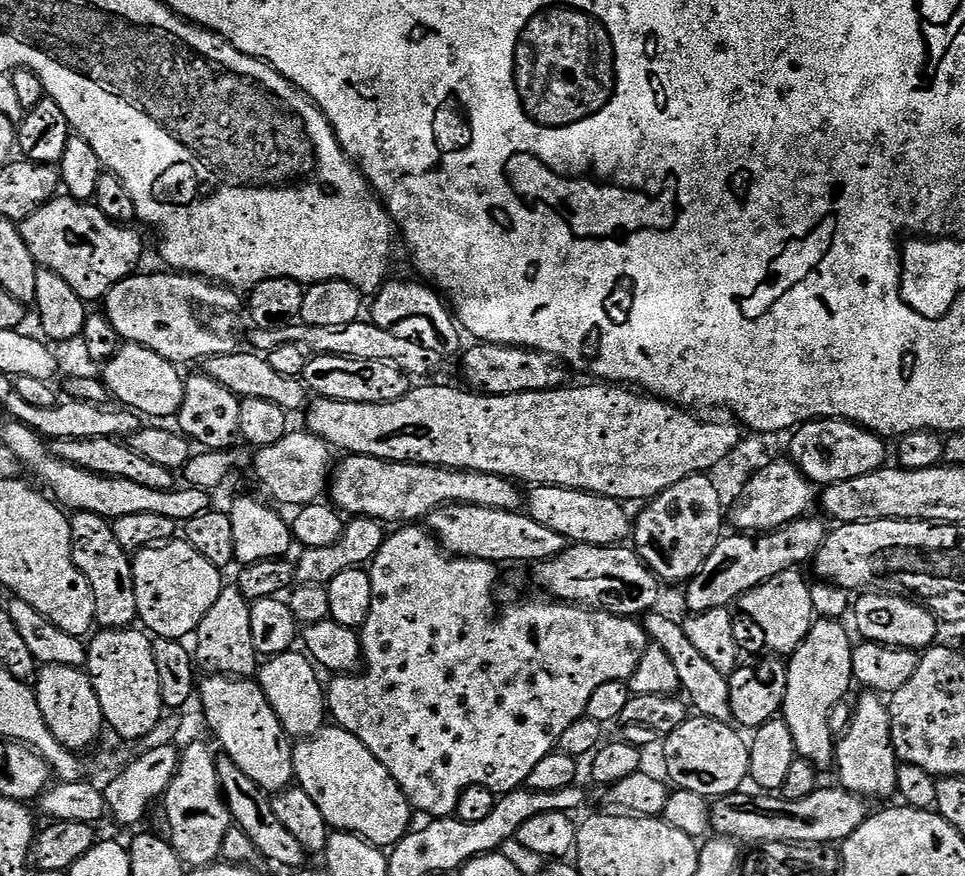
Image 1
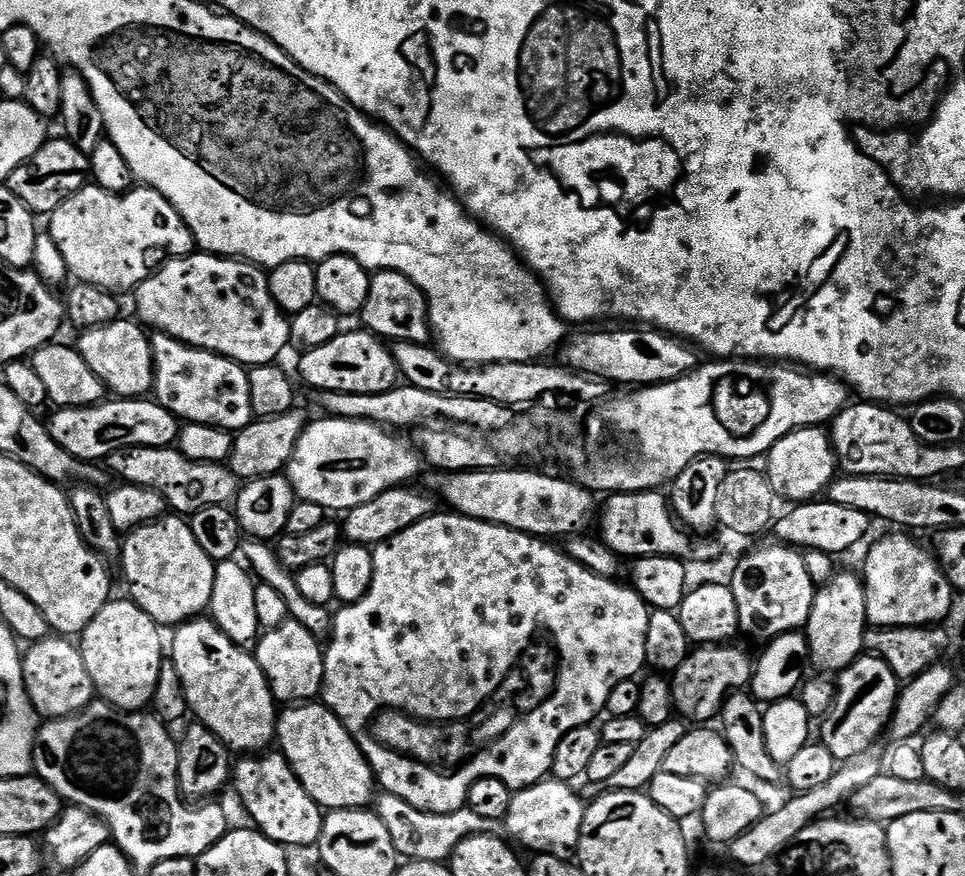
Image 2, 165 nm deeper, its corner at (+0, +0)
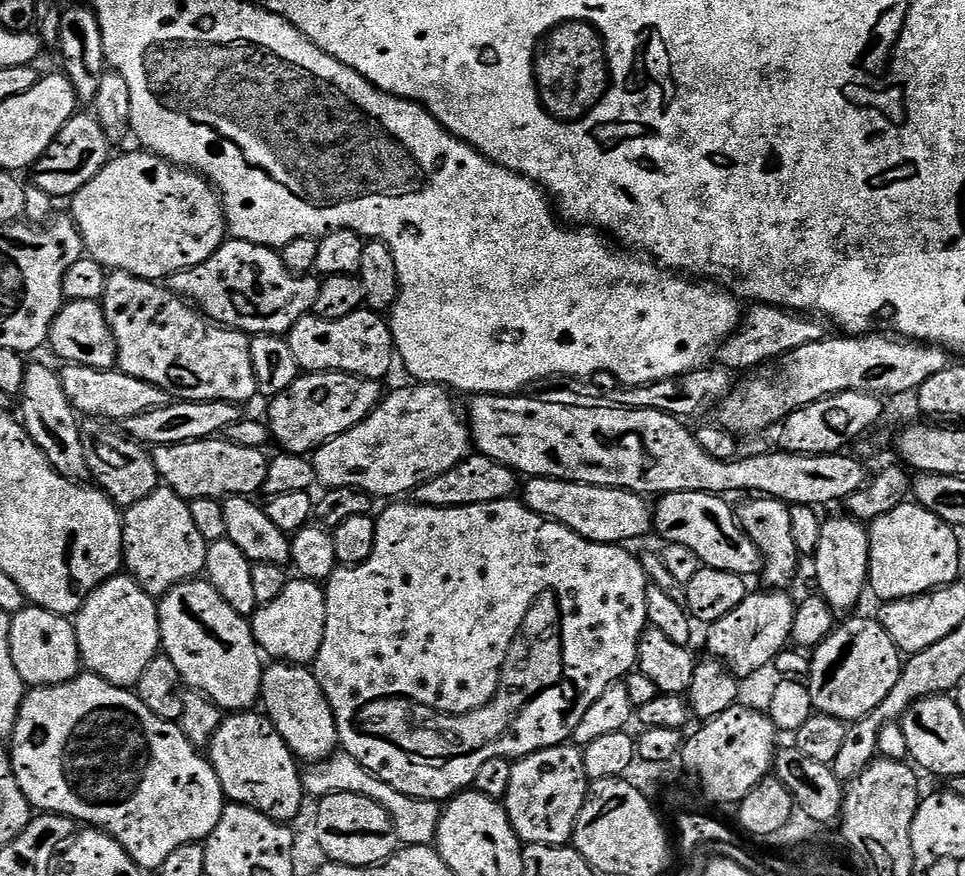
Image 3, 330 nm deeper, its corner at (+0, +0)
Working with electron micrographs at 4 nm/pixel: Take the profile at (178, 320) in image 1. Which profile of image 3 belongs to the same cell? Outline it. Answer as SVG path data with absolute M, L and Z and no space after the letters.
M225 239L224 244L213 256L206 258L204 264L175 272L168 277L166 284L178 296L193 305L199 306L204 315L223 324L226 328L236 328L240 332L253 336L287 337L288 331L304 316L309 315L316 307L320 280L308 274L297 274L286 270L279 251L265 248L263 244L251 244L245 240Z

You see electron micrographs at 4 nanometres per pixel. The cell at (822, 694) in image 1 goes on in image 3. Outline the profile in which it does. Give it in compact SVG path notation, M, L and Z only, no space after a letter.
M825 519L820 525L820 541L814 557L816 563L816 584L819 595L837 614L851 613L857 607L859 598L868 588L868 528L861 521Z

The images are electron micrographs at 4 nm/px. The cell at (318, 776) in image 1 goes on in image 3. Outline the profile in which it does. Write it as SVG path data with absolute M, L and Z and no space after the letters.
M283 662L269 663L264 669L260 700L264 715L270 718L270 722L274 722L278 734L282 734L286 746L297 761L323 762L337 751L340 735L334 714L311 667Z

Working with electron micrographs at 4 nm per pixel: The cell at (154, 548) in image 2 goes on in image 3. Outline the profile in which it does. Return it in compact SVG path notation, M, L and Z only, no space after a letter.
M161 486L150 494L150 498L142 498L134 506L130 506L122 516L124 521L124 563L127 575L146 590L153 598L166 595L170 589L179 584L185 584L187 580L195 580L204 572L206 566L206 554L209 541L202 538L198 526L194 526L194 518L190 514L190 503L172 491L167 486Z

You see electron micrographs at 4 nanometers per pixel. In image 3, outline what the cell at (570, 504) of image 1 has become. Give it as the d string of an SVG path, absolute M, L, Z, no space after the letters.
M666 492L659 497L654 504L654 532L664 539L665 545L681 544L686 550L694 550L698 554L701 565L714 570L726 570L730 574L738 574L745 578L759 573L762 568L760 552L754 546L754 542L743 530L736 519L733 505L728 505L723 495L710 492Z

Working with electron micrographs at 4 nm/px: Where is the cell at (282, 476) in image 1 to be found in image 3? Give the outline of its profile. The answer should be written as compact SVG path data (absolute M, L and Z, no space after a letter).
M419 382L411 385L413 388L400 388L397 392L392 392L381 399L380 405L370 413L369 416L362 421L358 426L354 426L350 430L346 430L346 434L338 434L338 438L327 440L324 445L316 449L311 457L312 468L316 472L316 479L323 485L325 489L329 488L355 488L361 492L367 492L373 498L379 496L392 496L388 498L400 498L403 492L408 494L415 493L418 486L422 486L426 482L430 482L430 478L438 478L438 474L446 474L454 466L458 466L458 462L469 455L470 452L470 429L460 416L456 413L456 408L452 405L449 389L438 384L422 384Z

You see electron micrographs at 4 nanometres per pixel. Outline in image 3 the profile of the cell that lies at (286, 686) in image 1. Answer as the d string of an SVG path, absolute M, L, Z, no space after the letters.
M303 578L289 579L286 590L274 598L274 602L259 605L250 617L252 633L256 639L256 646L265 657L276 662L299 664L308 666L315 661L318 650L322 650L322 638L326 634L326 598L324 588L317 581Z

